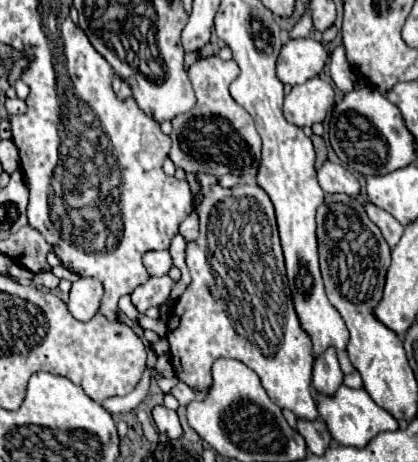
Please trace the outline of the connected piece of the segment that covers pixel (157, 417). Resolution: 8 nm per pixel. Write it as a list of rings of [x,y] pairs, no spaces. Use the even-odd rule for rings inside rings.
[[[157,404],[153,408],[151,416],[153,416],[153,422],[155,422],[159,434],[163,434],[167,438],[179,438],[181,436],[183,430],[181,430],[181,424],[179,424],[179,418],[177,418],[175,410],[169,410],[163,404]]]

